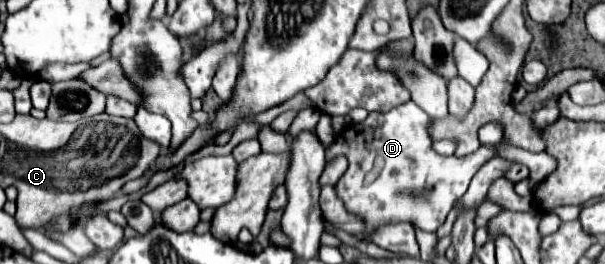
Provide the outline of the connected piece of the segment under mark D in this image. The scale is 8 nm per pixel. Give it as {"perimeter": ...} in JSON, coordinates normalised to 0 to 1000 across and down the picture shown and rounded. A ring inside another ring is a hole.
{"perimeter":[[[671,383],[638,428],[612,428],[602,466],[582,466],[575,473],[555,534],[539,564],[539,595],[572,587],[575,595],[575,640],[555,693],[555,723],[562,746],[569,746],[569,769],[575,769],[575,799],[598,807],[602,837],[608,837],[608,867],[618,867],[631,845],[651,845],[651,837],[674,837],[688,845],[698,875],[721,875],[734,837],[750,769],[770,731],[777,678],[787,663],[787,648],[810,610],[813,595],[823,595],[820,549],[793,549],[790,572],[770,587],[770,595],[734,595],[724,587],[714,564],[711,527],[711,443],[684,398],[684,383]]]}

